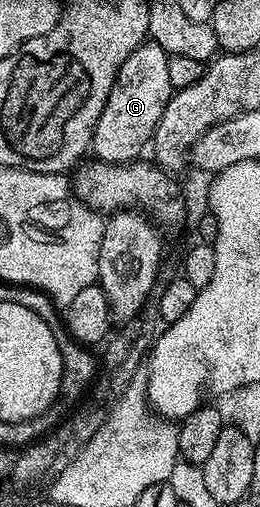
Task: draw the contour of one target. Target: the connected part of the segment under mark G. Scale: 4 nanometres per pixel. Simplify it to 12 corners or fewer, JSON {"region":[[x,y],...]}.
{"region":[[157,43],[116,74],[92,134],[101,163],[130,163],[174,94]]}

